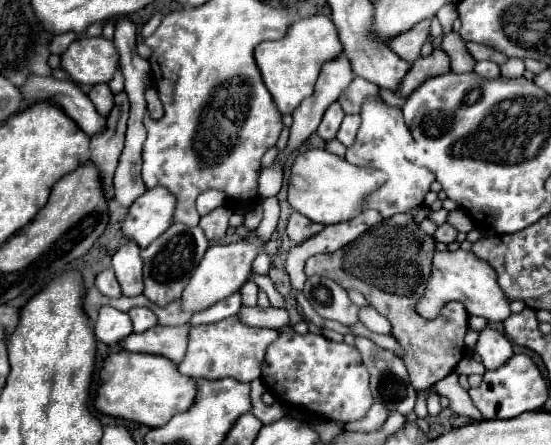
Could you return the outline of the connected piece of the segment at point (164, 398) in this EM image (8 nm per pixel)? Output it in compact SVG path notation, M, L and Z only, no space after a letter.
M121 350L109 354L99 370L95 410L105 416L157 428L167 424L177 412L187 410L193 404L193 398L193 378L183 376L171 360L155 354L133 354Z

